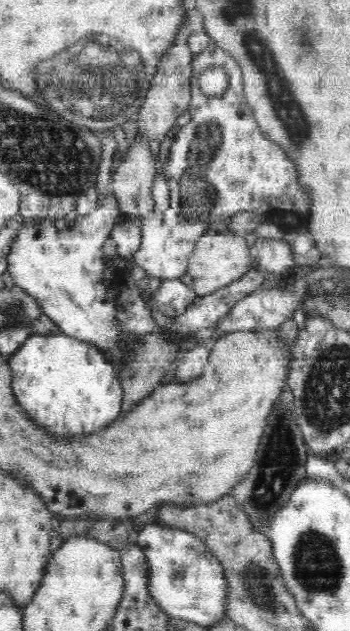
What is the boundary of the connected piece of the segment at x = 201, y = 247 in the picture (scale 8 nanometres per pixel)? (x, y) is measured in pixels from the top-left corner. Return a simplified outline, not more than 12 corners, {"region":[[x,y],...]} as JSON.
{"region":[[202,234],[187,271],[196,297],[240,280],[252,267],[246,240]]}

